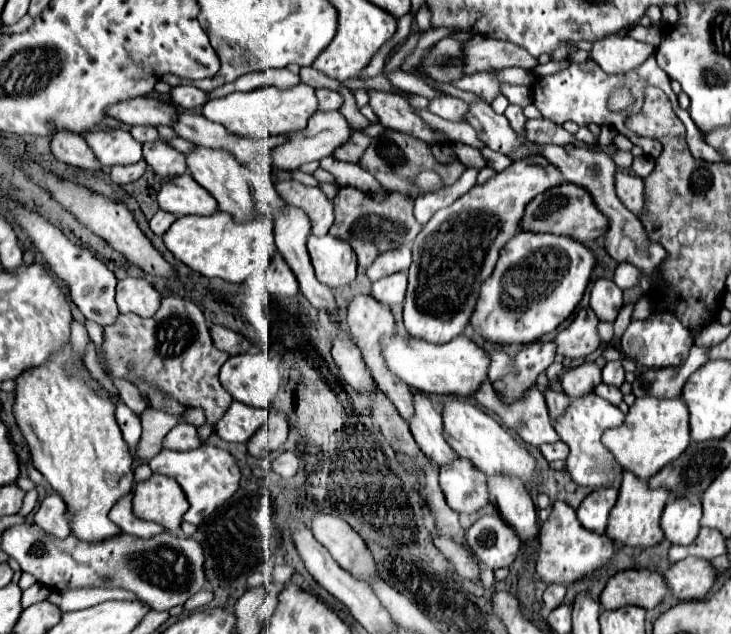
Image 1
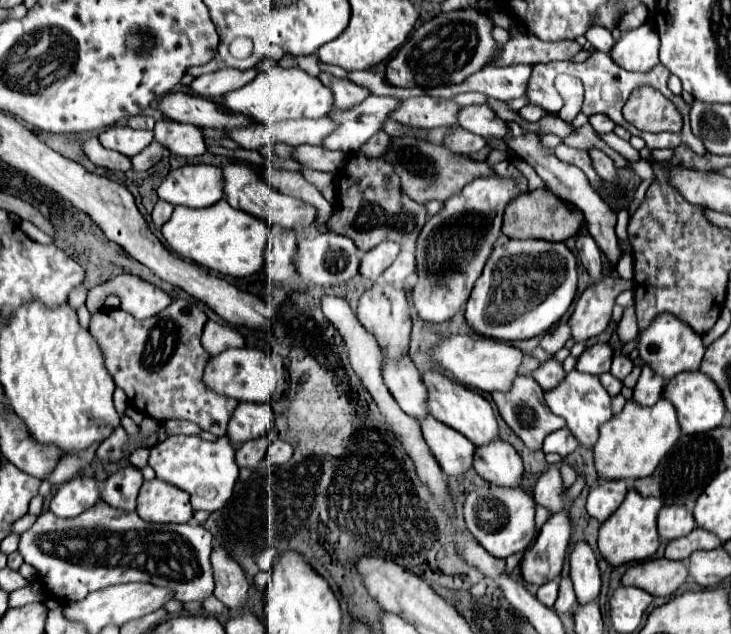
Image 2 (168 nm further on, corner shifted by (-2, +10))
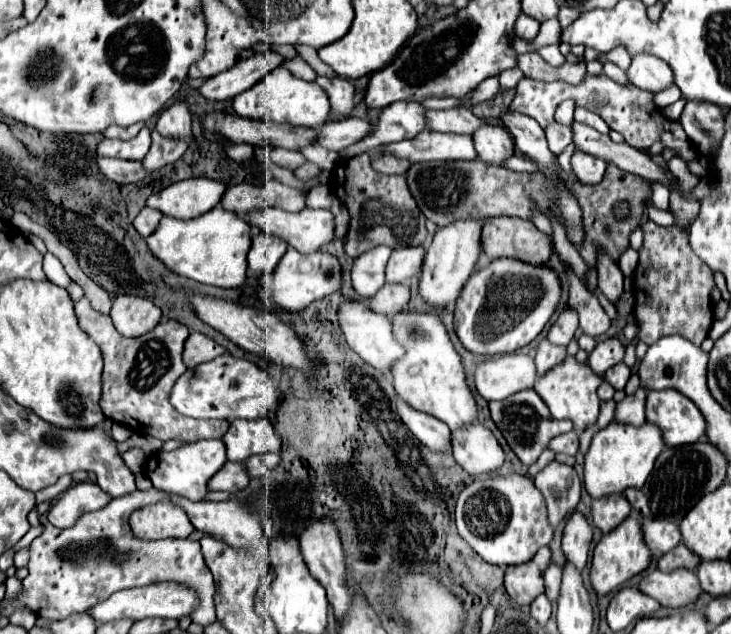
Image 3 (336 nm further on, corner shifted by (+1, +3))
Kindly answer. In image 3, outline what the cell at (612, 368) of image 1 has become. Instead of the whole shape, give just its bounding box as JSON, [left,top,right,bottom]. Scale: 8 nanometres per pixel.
[605,363,629,389]

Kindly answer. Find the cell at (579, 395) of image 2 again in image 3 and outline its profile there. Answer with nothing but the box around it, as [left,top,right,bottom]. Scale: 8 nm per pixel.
[535,357,601,433]

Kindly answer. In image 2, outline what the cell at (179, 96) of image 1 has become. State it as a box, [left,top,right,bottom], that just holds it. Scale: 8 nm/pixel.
[190,68,258,100]

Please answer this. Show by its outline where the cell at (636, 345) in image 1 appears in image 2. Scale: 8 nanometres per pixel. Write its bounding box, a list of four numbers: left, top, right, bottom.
[638,314,706,380]

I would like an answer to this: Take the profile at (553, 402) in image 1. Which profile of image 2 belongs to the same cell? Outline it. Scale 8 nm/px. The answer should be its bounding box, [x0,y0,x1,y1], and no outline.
[532,356,566,390]

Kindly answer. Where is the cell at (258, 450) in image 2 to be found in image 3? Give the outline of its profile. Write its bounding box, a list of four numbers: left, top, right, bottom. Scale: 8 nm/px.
[213,461,249,493]

